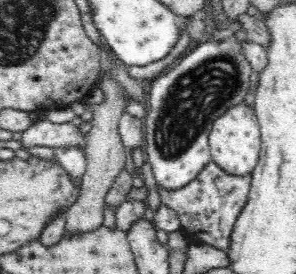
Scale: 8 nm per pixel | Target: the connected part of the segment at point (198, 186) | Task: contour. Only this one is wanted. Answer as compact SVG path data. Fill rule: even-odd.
M215 162L208 163L187 185L179 191L165 189L156 183L156 190L164 209L177 212L180 227L188 237L197 239L217 249L227 250L231 229L237 215L247 203L252 174L235 176L221 169Z

